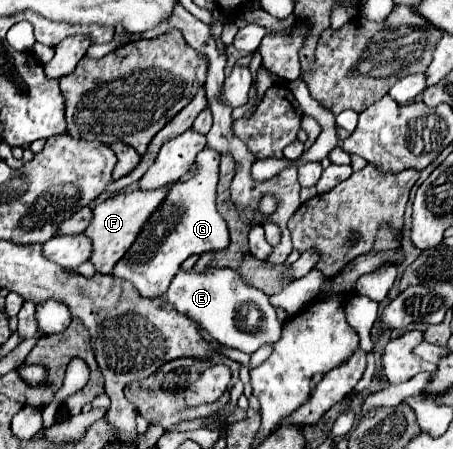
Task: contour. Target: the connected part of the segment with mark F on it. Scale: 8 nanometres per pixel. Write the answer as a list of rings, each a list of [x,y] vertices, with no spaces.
[[[163,186],[157,190],[133,190],[129,194],[117,194],[117,196],[111,196],[109,200],[105,200],[93,208],[93,218],[91,218],[91,222],[83,234],[93,244],[91,262],[93,262],[97,272],[111,274],[113,266],[121,260],[121,256],[127,252],[127,248],[135,242],[145,220],[153,214],[153,210],[167,196],[167,188],[169,186]]]

